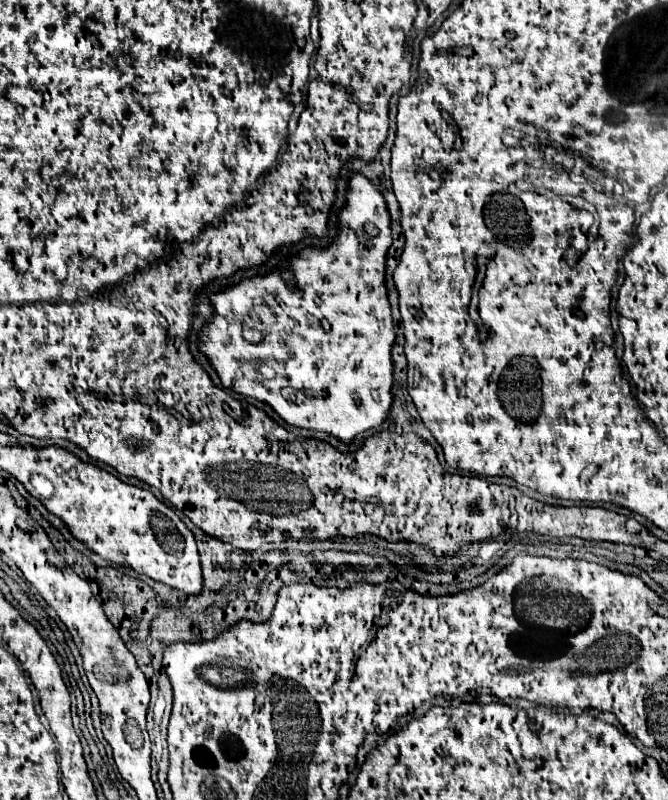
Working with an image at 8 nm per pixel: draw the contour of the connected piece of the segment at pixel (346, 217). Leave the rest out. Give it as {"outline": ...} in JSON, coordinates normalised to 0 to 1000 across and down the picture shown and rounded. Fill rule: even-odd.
{"outline":[[[524,216],[518,254],[506,261],[503,271],[509,288],[497,304],[478,311],[451,311],[434,326],[437,341],[419,346],[416,334],[317,366],[311,374],[320,396],[302,409],[293,429],[296,439],[323,461],[332,484],[401,504],[431,531],[485,539],[524,556],[536,541],[572,531],[584,521],[587,509],[587,431],[593,414],[578,361],[578,319],[587,306],[587,286],[575,244],[542,216]],[[551,276],[566,284],[569,291],[563,296],[545,289]],[[389,454],[404,454],[413,471],[395,474],[386,466]]]}

